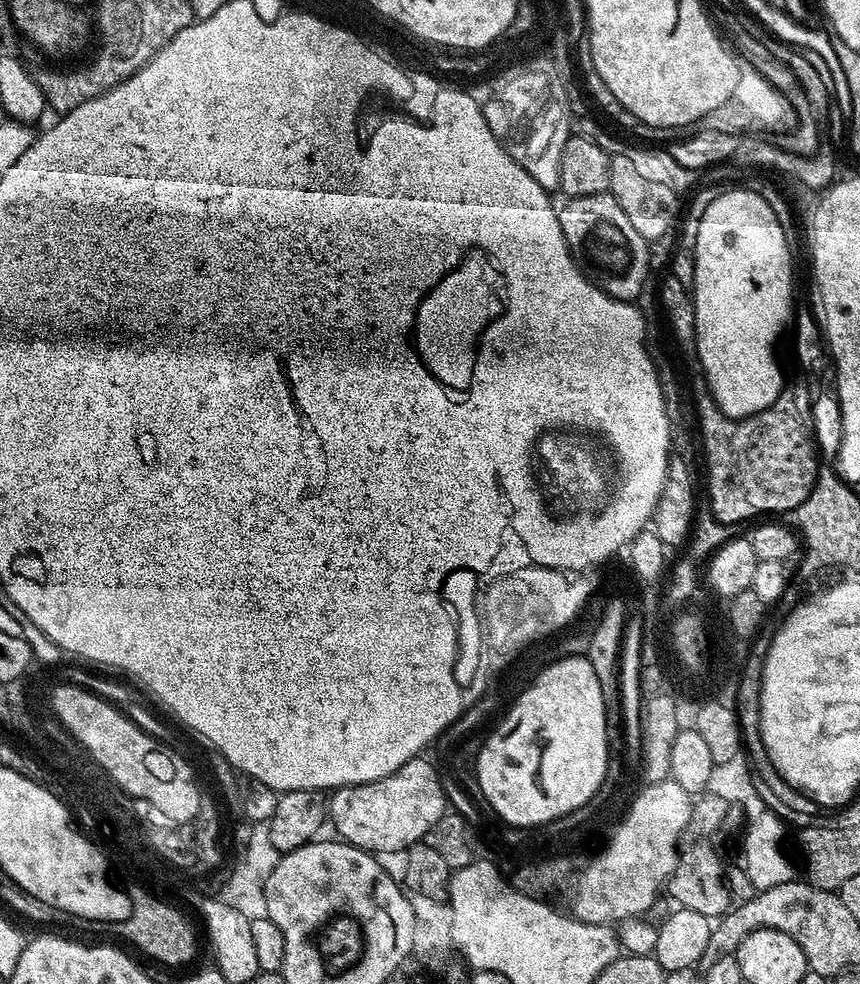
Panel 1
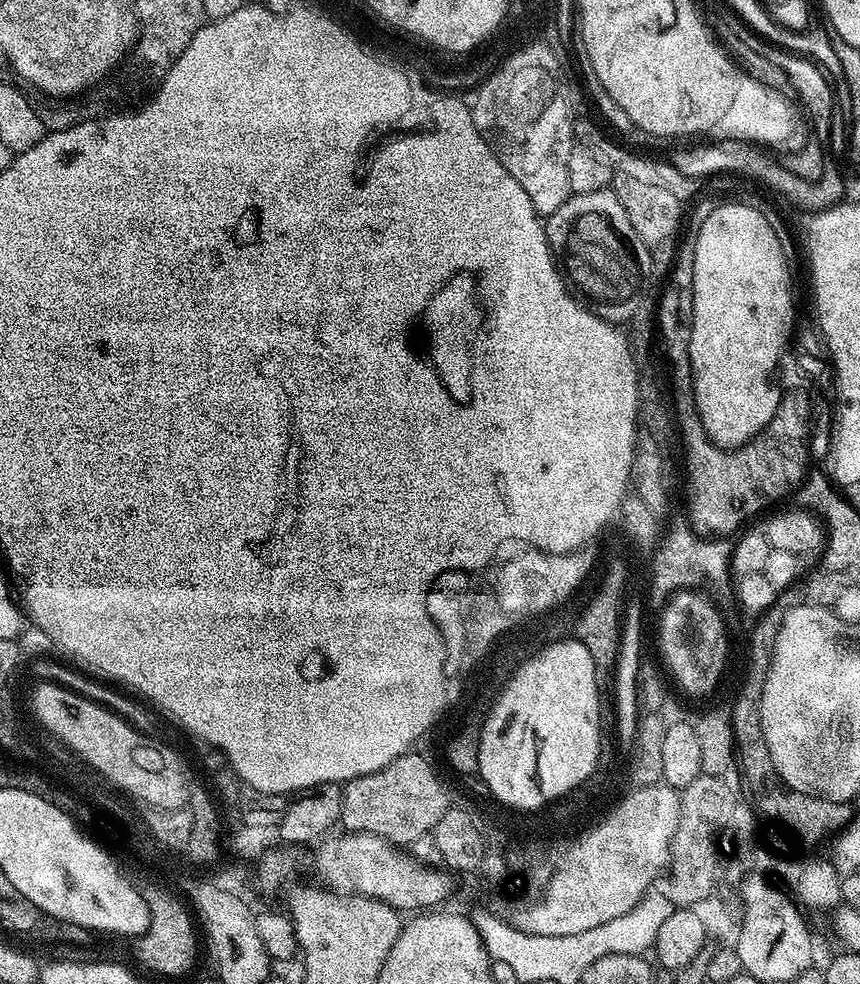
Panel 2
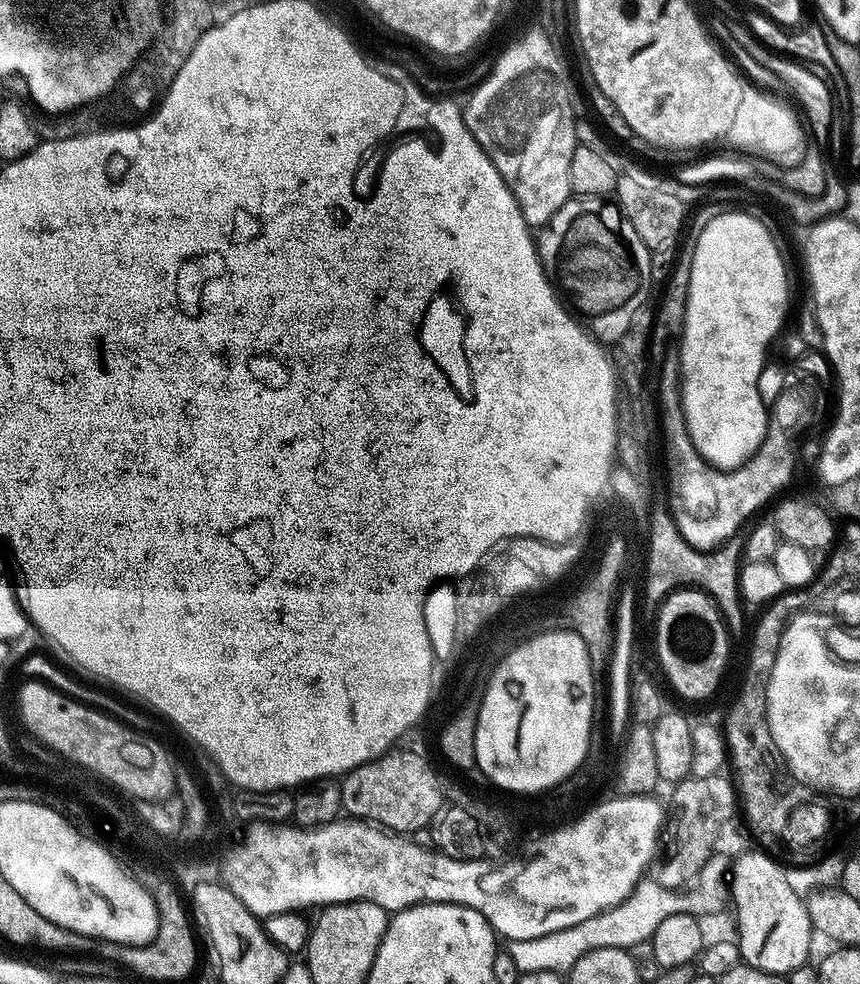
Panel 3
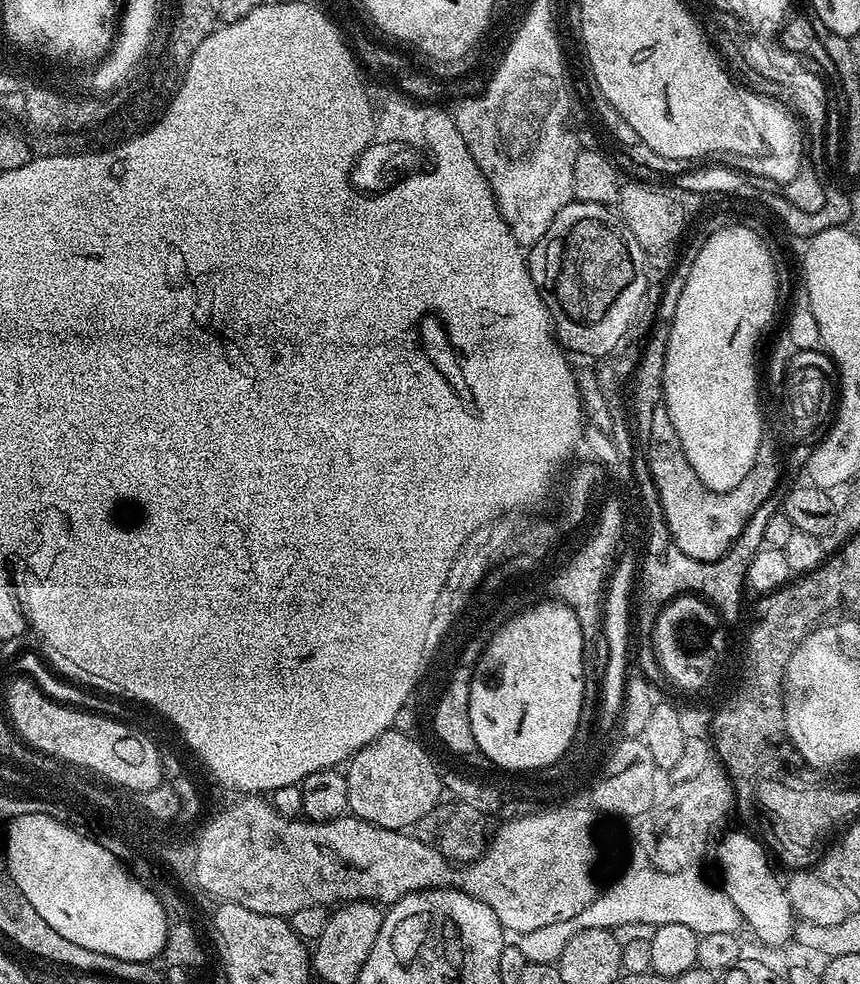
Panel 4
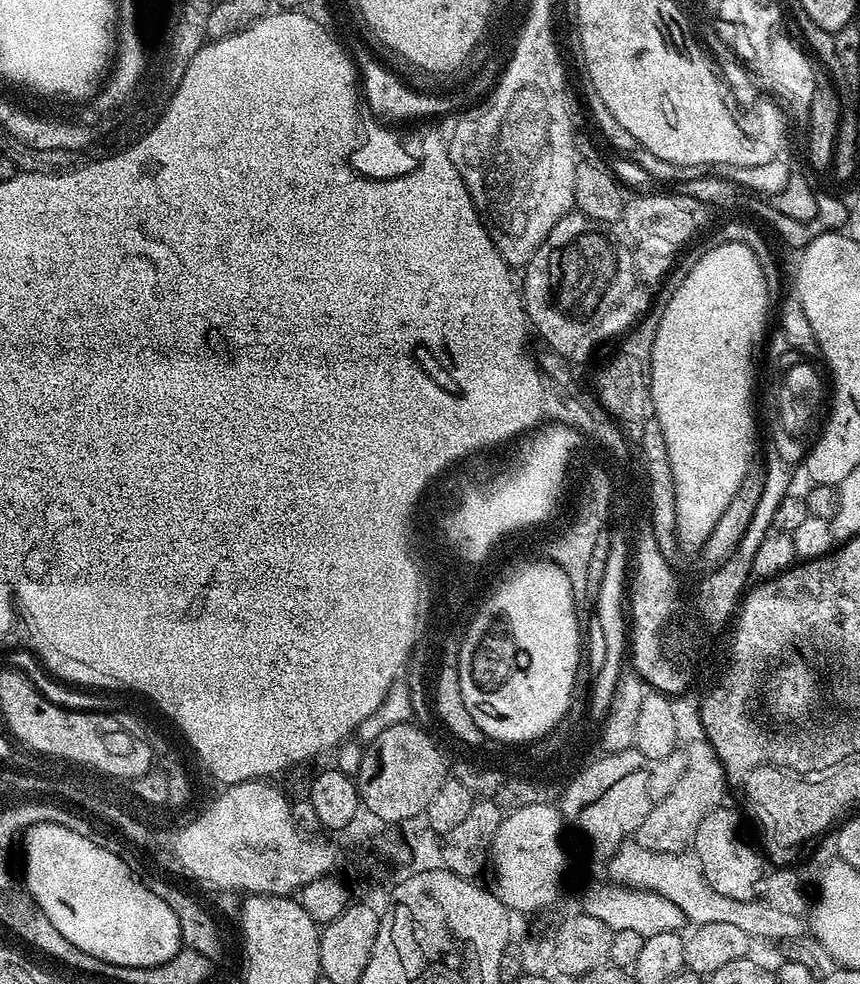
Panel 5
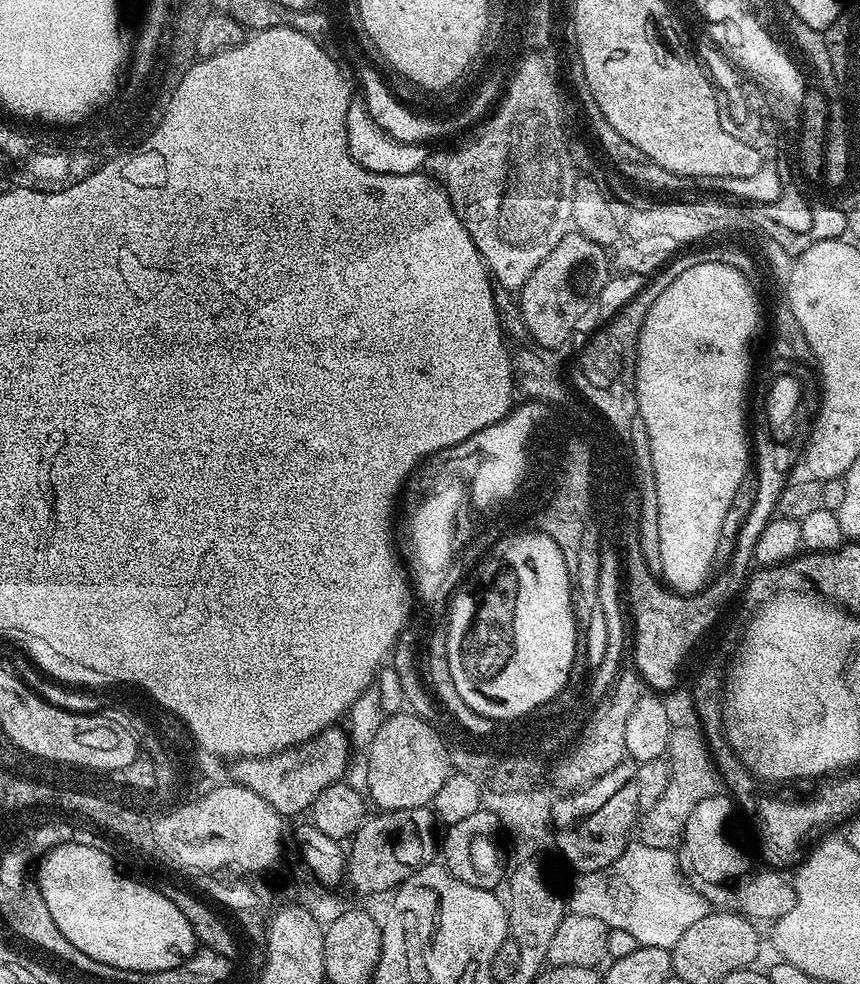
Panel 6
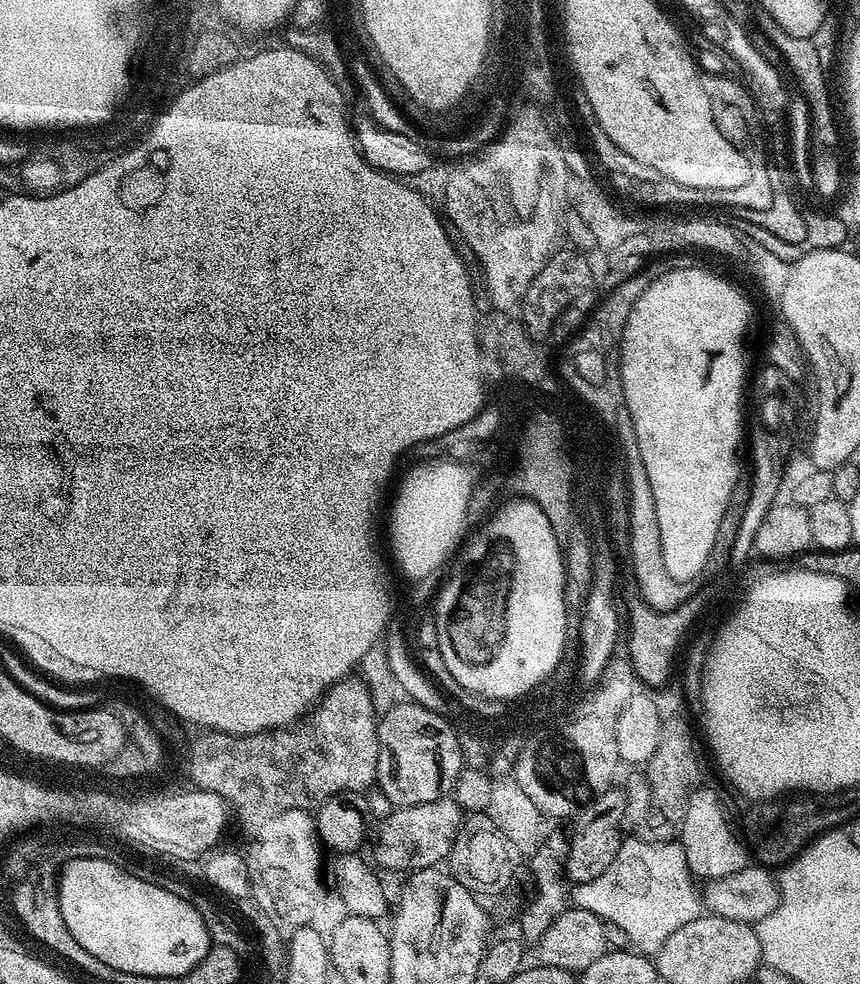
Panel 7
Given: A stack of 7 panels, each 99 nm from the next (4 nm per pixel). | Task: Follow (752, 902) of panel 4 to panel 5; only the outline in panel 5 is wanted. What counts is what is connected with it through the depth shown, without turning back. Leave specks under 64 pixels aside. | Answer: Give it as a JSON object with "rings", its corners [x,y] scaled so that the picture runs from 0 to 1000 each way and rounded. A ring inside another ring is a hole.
{"rings":[[[848,819],[831,821],[816,835],[809,845],[807,865],[812,876],[816,876],[816,888],[835,909],[855,915],[873,915],[880,910],[881,899],[891,886],[891,878],[885,867],[878,866],[860,851],[860,829]]]}

